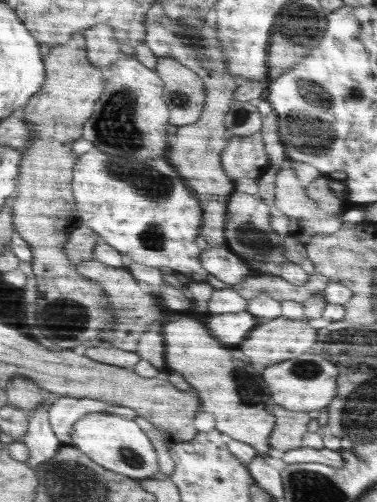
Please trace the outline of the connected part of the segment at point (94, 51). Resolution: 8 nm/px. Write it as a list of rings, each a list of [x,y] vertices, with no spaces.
[[[98,24],[81,32],[86,42],[89,62],[95,68],[106,70],[120,58],[121,43],[114,37],[114,30],[108,24]]]

